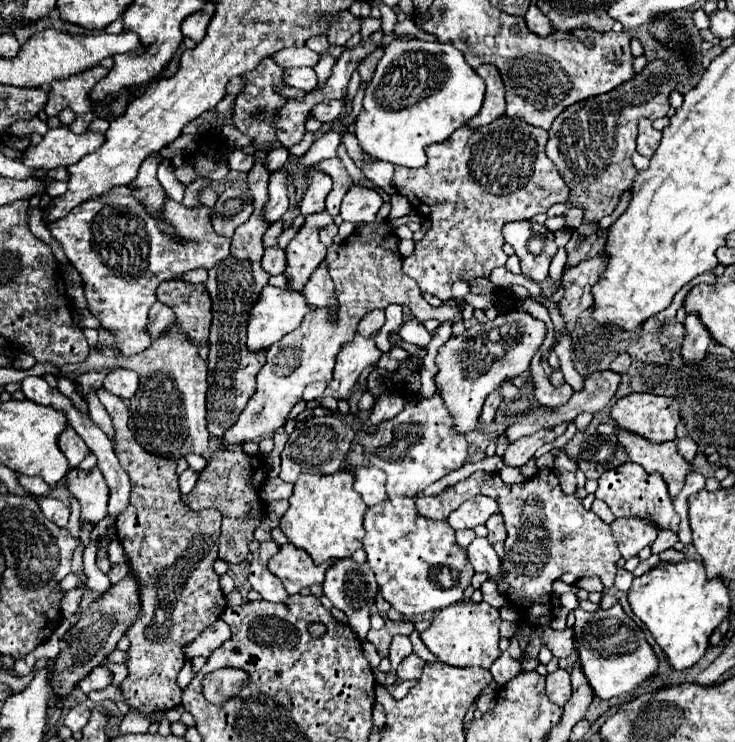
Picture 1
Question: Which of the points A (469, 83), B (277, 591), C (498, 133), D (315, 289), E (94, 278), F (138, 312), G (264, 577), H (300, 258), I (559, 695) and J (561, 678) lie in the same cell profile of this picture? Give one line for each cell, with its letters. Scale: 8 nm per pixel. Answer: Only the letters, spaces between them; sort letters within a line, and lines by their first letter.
A
B G
C
D
E F
H
I J

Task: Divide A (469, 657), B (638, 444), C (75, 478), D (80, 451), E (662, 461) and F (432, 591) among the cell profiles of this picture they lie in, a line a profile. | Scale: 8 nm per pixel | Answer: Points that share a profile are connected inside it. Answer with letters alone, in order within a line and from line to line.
A
B E
C
D
F

